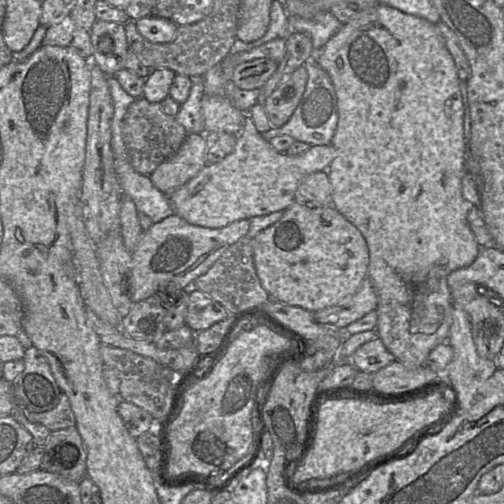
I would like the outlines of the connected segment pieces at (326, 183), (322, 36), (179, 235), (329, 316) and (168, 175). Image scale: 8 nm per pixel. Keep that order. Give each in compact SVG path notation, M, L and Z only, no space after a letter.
M318 171L302 178L295 202L309 208L332 206L332 185L327 171Z
M321 12L312 20L289 16L288 22L291 33L301 32L310 36L314 50L321 50L343 26L330 12Z
M175 213L153 223L143 232L132 253L131 268L127 277L130 299L133 303L142 301L167 286L184 288L206 273L228 247L245 237L249 227L249 219L242 219L223 228L205 228L192 225Z
M367 276L356 294L343 305L327 307L313 312L315 320L322 325L345 329L349 324L359 320L372 310L376 310L378 297L373 284Z
M188 134L178 151L152 172L151 182L163 193L171 194L207 165L206 154L205 134Z

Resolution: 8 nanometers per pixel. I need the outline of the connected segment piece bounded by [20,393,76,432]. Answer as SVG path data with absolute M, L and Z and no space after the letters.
M62 393L55 408L48 412L33 412L20 407L24 416L33 423L40 423L51 432L76 426L76 418L71 409L69 398Z

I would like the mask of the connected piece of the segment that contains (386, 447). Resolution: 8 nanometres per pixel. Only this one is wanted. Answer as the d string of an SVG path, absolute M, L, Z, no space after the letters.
M438 390L398 403L356 399L328 400L319 409L313 445L297 467L293 480L303 483L339 478L401 446L422 427L439 419L449 408L449 395Z

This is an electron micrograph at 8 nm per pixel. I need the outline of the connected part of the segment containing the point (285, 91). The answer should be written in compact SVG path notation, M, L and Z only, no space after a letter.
M302 65L265 99L263 106L272 128L282 127L291 118L304 94L307 80L307 69Z

